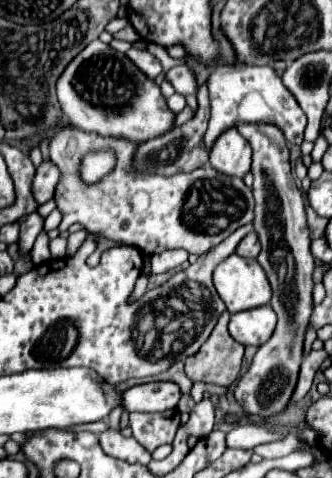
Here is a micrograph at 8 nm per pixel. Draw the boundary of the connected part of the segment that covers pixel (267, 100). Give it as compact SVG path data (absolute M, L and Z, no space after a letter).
M219 62L207 78L207 88L209 88L209 100L211 100L211 120L209 120L209 128L205 134L207 148L213 146L215 138L223 130L239 122L277 124L283 130L287 142L301 146L307 118L303 110L299 108L297 100L293 100L293 94L281 84L281 78L275 74L271 66Z

